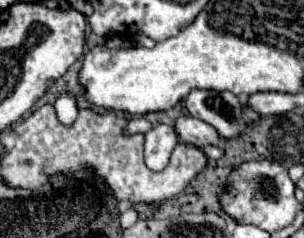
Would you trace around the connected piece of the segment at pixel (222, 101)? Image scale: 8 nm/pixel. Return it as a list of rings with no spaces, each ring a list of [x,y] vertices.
[[[195,89],[187,95],[185,107],[189,115],[213,125],[223,139],[233,139],[245,129],[243,105],[229,91]]]

